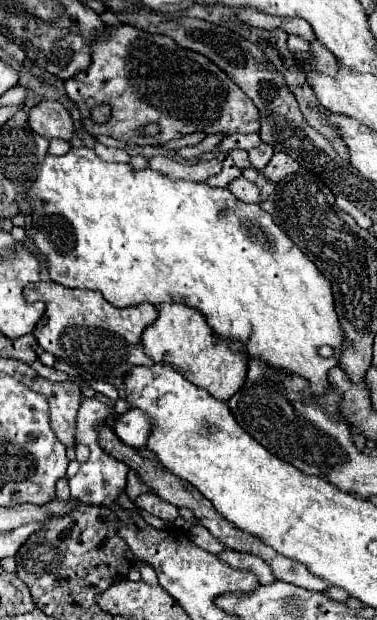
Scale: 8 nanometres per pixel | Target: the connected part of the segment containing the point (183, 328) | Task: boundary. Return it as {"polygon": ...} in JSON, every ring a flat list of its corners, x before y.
{"polygon":[[162,302,156,306,158,318,142,332,142,346,146,356,154,362,170,364,194,386,208,390,214,398,228,402,244,384,248,370,248,354,236,342,214,336,204,314,180,302]]}

